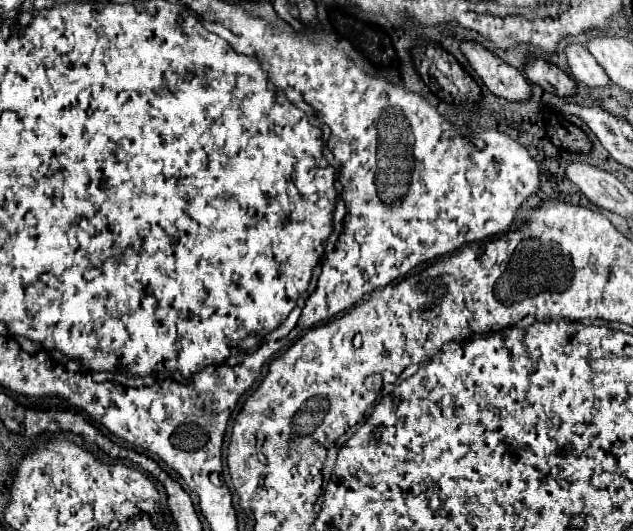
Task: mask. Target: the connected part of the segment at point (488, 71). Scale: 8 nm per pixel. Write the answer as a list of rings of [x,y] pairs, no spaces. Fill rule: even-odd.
[[[462,41],[460,49],[466,55],[472,69],[482,77],[484,85],[494,95],[504,99],[514,99],[514,101],[522,101],[530,97],[530,85],[526,77],[516,67],[508,65],[490,49],[486,49],[482,43]]]

